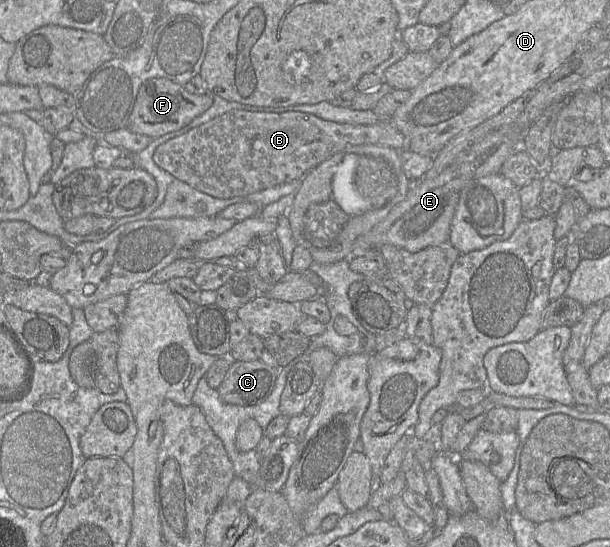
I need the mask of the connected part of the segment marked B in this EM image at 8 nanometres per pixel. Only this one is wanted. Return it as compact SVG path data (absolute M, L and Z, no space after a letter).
M232 110L159 145L154 151L153 160L158 167L196 190L215 198L229 199L246 197L286 182L301 180L308 171L347 147L364 144L388 146L401 151L408 149L409 140L390 119L371 125L353 125L327 121L298 111L272 113Z

